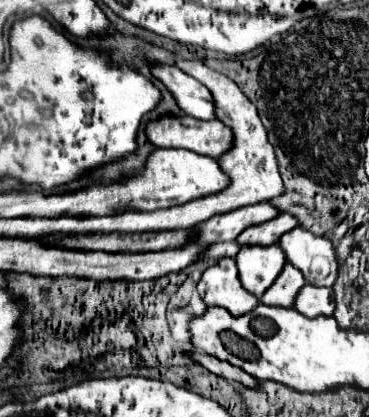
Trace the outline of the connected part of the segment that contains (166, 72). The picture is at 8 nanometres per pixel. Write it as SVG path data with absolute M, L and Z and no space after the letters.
M153 66L153 74L173 92L179 108L199 120L217 120L211 92L193 76L181 72L177 66Z

